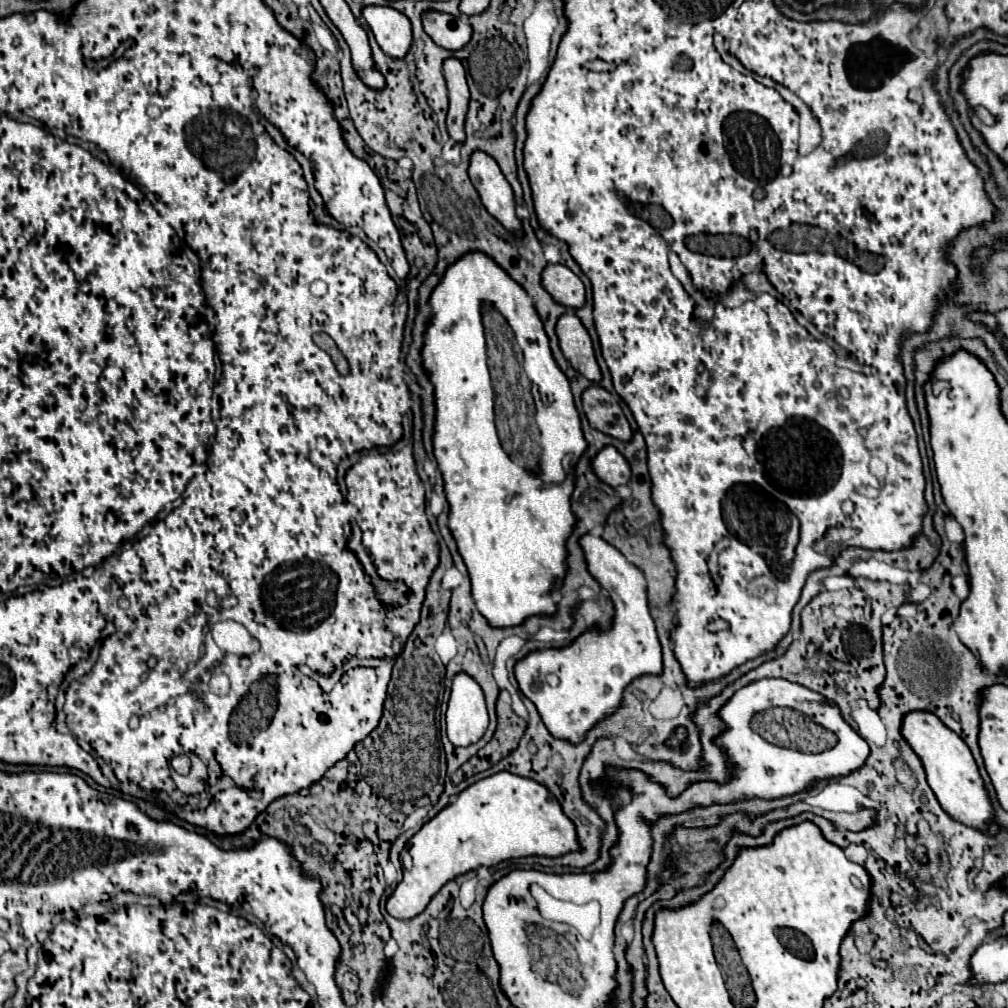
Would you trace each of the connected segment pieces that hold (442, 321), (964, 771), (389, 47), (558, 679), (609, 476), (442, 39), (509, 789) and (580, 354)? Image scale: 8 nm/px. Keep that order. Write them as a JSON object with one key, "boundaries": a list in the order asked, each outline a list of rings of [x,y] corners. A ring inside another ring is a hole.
{"boundaries":[[[[468,254],[468,258],[460,258],[460,262],[454,262],[442,282],[436,286],[436,290],[432,292],[432,298],[430,298],[430,306],[434,310],[434,318],[432,318],[432,324],[430,328],[426,330],[424,334],[424,350],[422,350],[422,360],[424,360],[424,368],[428,370],[428,374],[432,374],[432,382],[436,382],[436,434],[434,434],[434,454],[436,454],[436,460],[438,460],[438,466],[442,470],[442,476],[444,476],[444,488],[446,488],[446,498],[450,502],[450,516],[448,516],[448,528],[458,544],[458,552],[468,568],[468,574],[470,574],[470,580],[472,580],[472,598],[476,602],[476,608],[478,612],[488,620],[488,624],[492,628],[510,628],[510,626],[520,626],[524,624],[524,620],[528,620],[530,616],[554,616],[558,612],[558,604],[552,600],[552,588],[556,584],[556,580],[560,578],[560,586],[564,582],[564,576],[566,576],[566,558],[568,558],[568,548],[566,548],[566,540],[570,538],[572,530],[576,528],[576,522],[578,518],[574,516],[572,512],[572,504],[570,504],[570,498],[572,498],[572,492],[574,492],[574,478],[572,474],[568,474],[562,466],[562,460],[564,456],[572,454],[576,460],[586,452],[588,444],[586,444],[586,438],[580,430],[580,416],[578,416],[578,410],[574,406],[574,398],[572,398],[572,390],[570,390],[570,384],[568,384],[568,378],[564,376],[564,372],[556,366],[556,360],[552,358],[552,352],[550,352],[550,346],[548,346],[548,336],[544,332],[544,326],[526,294],[526,290],[516,284],[512,278],[508,278],[508,274],[504,274],[504,270],[500,270],[500,266],[496,266],[496,262],[492,262],[490,258],[484,258],[484,254]],[[484,302],[494,302],[494,308],[506,318],[500,318],[500,314],[496,314],[496,310],[492,308],[484,308],[484,324],[486,324],[486,338],[484,338],[484,324],[482,324],[482,304]],[[522,466],[528,466],[532,468],[532,472],[538,472],[538,466],[542,466],[542,472],[540,474],[530,474],[528,470],[524,470]]],[[[910,712],[904,716],[902,722],[902,736],[908,740],[908,744],[914,748],[914,752],[920,756],[926,768],[928,784],[934,790],[940,806],[958,822],[964,826],[976,828],[988,836],[998,836],[1002,832],[1000,824],[996,822],[996,812],[992,806],[992,800],[986,792],[984,780],[978,772],[976,760],[966,746],[966,742],[952,730],[948,730],[934,714],[928,712]]],[[[368,6],[362,10],[376,42],[390,58],[404,58],[412,46],[412,26],[404,14],[386,6]]],[[[586,534],[580,544],[590,574],[610,592],[614,602],[616,618],[612,628],[608,632],[588,630],[572,646],[562,650],[530,652],[514,668],[522,694],[536,704],[550,734],[570,744],[580,744],[598,722],[612,716],[622,706],[622,692],[632,680],[646,674],[662,674],[662,650],[648,608],[642,570],[598,536]]],[[[606,446],[604,450],[598,452],[598,456],[592,460],[592,468],[598,474],[598,478],[602,482],[606,482],[608,486],[612,486],[612,488],[630,482],[630,474],[632,474],[630,472],[630,464],[612,446]]],[[[424,14],[426,34],[446,50],[460,50],[470,42],[472,26],[466,16],[456,18],[450,14]]],[[[498,772],[468,786],[414,834],[410,840],[414,864],[410,870],[404,870],[402,882],[386,902],[386,910],[400,920],[414,918],[446,882],[468,870],[496,866],[498,862],[522,856],[558,858],[578,850],[582,850],[582,846],[576,826],[562,812],[560,802],[546,786],[532,778]]],[[[564,314],[558,320],[556,334],[560,338],[560,348],[574,370],[592,382],[600,382],[602,374],[594,356],[594,346],[588,330],[582,326],[576,314]]]]}

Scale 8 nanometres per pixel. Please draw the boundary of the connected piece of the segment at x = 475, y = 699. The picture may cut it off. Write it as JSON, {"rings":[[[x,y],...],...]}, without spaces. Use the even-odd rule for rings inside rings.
{"rings":[[[466,672],[456,674],[452,680],[446,726],[454,746],[470,746],[478,742],[488,728],[488,710],[482,688]]]}

